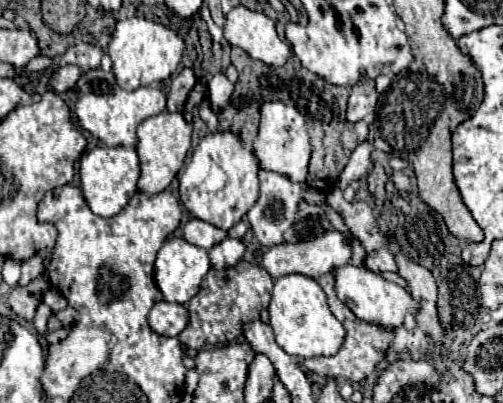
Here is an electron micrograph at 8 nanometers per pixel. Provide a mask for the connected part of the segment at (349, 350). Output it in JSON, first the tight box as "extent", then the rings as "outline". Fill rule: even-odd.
{"extent":[304,274,394,382],"outline":[[[326,274],[326,276],[318,278],[318,284],[322,286],[322,290],[324,290],[326,296],[328,296],[330,310],[334,312],[334,316],[336,316],[336,318],[344,324],[344,328],[346,328],[346,340],[344,340],[342,348],[340,348],[334,356],[308,358],[308,360],[304,360],[304,366],[306,366],[310,372],[316,372],[316,374],[326,376],[326,378],[338,378],[338,376],[342,376],[342,378],[348,378],[348,380],[352,380],[352,382],[362,382],[368,374],[374,372],[376,364],[384,358],[384,354],[386,354],[386,350],[388,350],[388,346],[390,346],[390,342],[392,342],[392,338],[394,338],[394,332],[384,330],[384,328],[378,328],[378,326],[374,326],[374,324],[366,324],[364,320],[358,320],[358,318],[354,316],[354,312],[352,312],[344,302],[338,300],[334,287],[334,274]]]}

